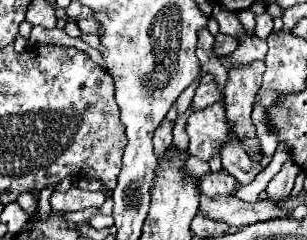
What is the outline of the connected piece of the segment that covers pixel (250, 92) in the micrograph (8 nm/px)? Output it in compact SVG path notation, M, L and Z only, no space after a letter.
M256 60L244 68L228 69L224 104L226 104L226 112L230 116L230 122L234 124L234 132L238 132L238 136L254 136L256 138L256 128L252 124L250 114L252 114L254 96L262 84L264 68L266 68L264 62Z

